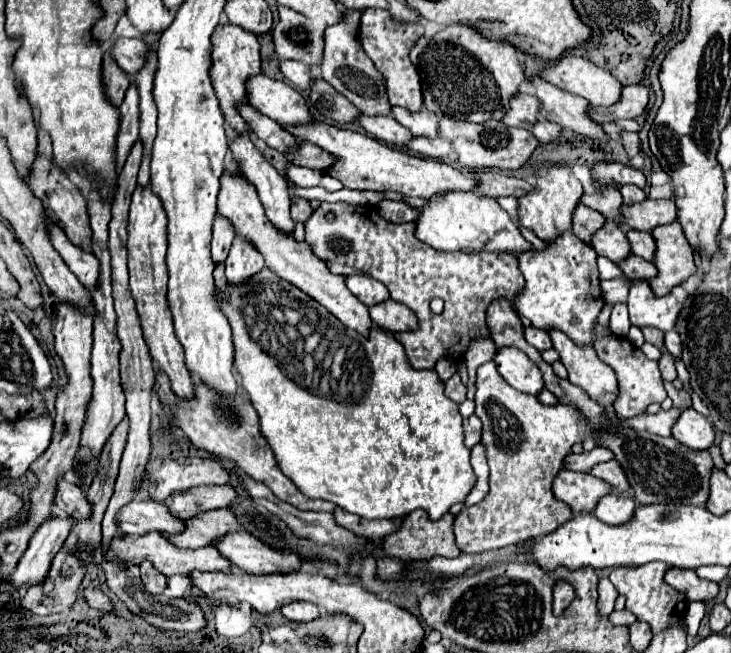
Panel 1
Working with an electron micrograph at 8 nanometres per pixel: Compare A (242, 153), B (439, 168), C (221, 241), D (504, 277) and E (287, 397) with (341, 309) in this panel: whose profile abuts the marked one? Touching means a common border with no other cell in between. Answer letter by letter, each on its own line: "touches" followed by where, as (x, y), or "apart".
A: touches (263, 207)
B: apart
C: touches (229, 222)
D: touches (322, 259)
E: touches (319, 303)

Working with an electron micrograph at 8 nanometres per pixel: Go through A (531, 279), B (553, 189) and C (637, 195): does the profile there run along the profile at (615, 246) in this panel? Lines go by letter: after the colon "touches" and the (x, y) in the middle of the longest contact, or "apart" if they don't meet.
A: touches (594, 250)
B: apart
C: apart

